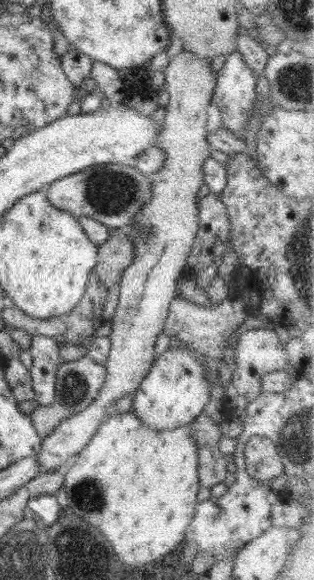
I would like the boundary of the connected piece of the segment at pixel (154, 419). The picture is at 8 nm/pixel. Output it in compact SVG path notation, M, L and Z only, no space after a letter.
M180 342L154 359L150 371L133 394L134 410L146 427L166 432L171 428L188 425L198 417L210 402L210 382L206 379L205 363L196 359L198 351Z

